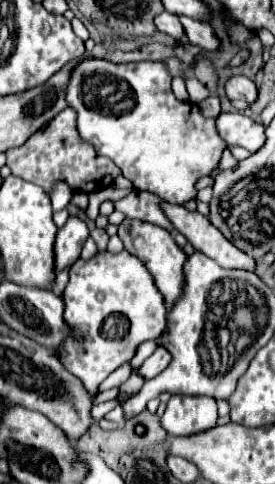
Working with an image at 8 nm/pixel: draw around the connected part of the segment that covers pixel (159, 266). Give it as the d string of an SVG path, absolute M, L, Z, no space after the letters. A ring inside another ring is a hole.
M126 218L118 226L118 236L124 242L124 248L144 262L144 266L148 268L148 272L154 278L158 292L164 298L166 312L170 312L172 304L176 304L176 300L180 298L180 292L184 292L184 260L188 260L186 252L174 242L172 234L166 228L150 224L150 222L142 222L142 220L128 220Z

